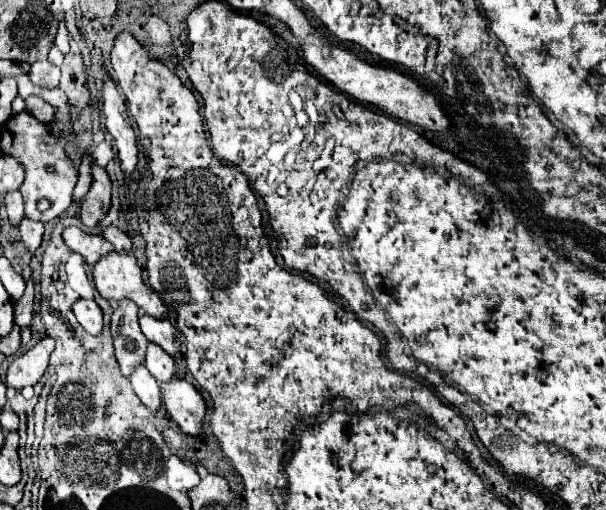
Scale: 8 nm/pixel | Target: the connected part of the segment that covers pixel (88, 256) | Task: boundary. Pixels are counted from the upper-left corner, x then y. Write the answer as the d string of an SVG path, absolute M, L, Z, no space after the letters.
M74 226L66 228L62 238L70 250L78 252L86 260L88 266L94 266L94 262L98 262L102 254L110 254L110 250L114 250L114 246L110 246L110 242L106 242L102 236L84 232Z

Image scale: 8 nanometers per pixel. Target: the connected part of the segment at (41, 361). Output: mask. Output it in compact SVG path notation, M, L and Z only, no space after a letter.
M46 336L28 352L24 352L22 356L16 356L12 360L12 364L8 366L6 386L16 388L16 390L20 390L24 386L34 386L48 368L48 358L54 350L54 344L56 342Z

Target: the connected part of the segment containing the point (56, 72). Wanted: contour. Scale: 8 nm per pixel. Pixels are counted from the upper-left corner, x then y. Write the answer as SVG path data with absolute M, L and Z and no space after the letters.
M48 60L34 62L32 70L30 70L30 80L44 88L56 88L60 82L60 68L50 64Z

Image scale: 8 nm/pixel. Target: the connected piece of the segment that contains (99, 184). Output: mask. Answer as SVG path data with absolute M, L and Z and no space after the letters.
M98 164L92 166L92 188L80 206L80 220L84 226L94 228L110 210L110 178Z

